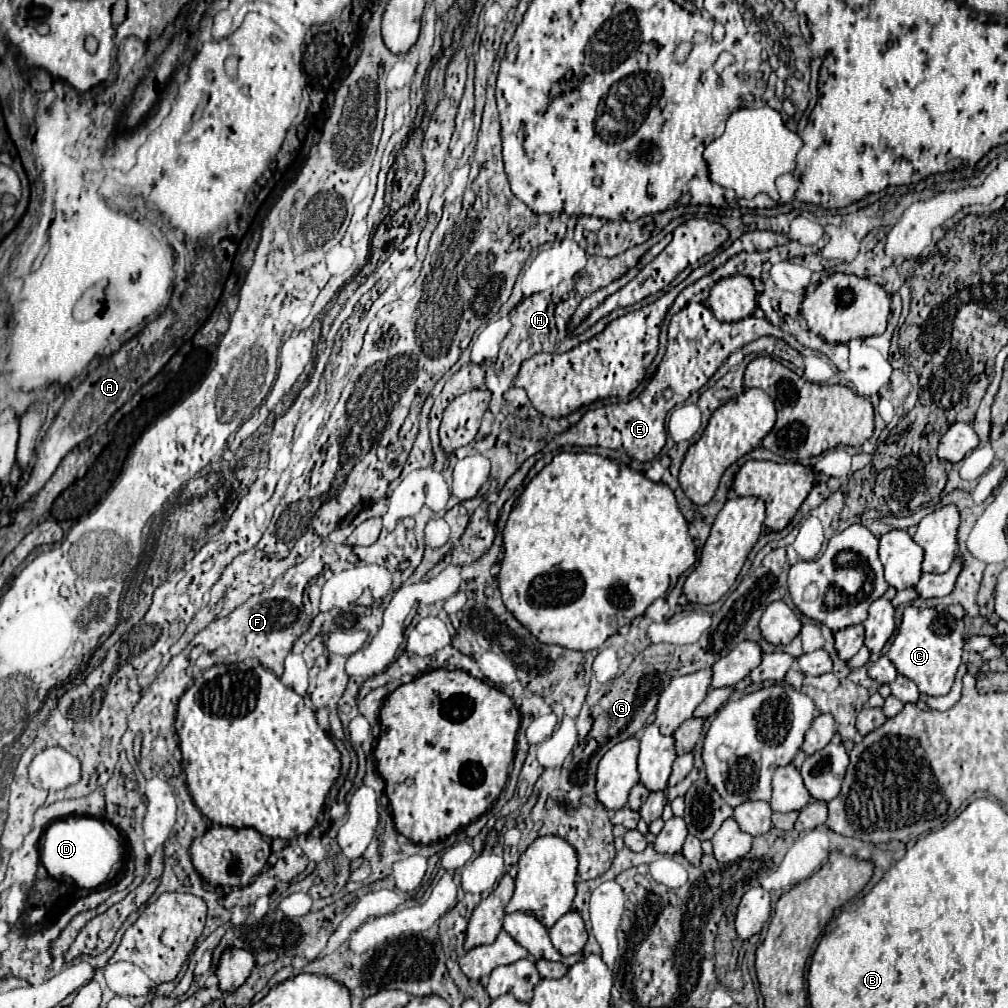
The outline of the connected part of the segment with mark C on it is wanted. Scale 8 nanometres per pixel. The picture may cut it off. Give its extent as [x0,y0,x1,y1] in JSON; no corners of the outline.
[887,606,963,696]

